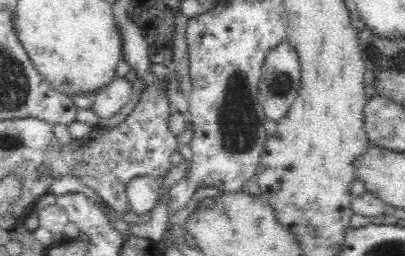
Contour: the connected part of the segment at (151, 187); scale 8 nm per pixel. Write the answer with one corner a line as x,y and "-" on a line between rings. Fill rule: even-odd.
137,175
127,181
126,195
131,204
131,210
141,216
154,209
160,188
162,187
158,178
150,175

